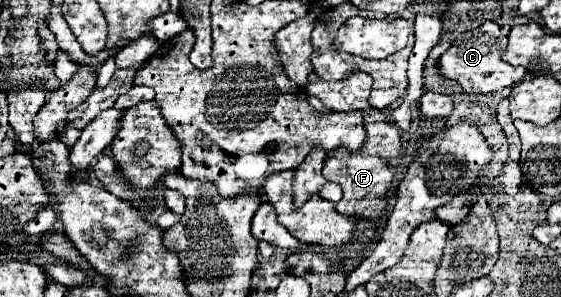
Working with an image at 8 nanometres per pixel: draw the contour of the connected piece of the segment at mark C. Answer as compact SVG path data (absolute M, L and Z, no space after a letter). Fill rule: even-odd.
M484 22L482 26L478 26L470 32L464 32L446 50L446 54L442 54L442 58L438 62L440 72L450 80L460 82L460 86L468 94L488 94L488 92L496 92L496 90L502 90L506 86L518 84L524 80L526 70L522 66L510 66L502 60L502 52L506 48L506 42L508 42L508 38L498 24Z

